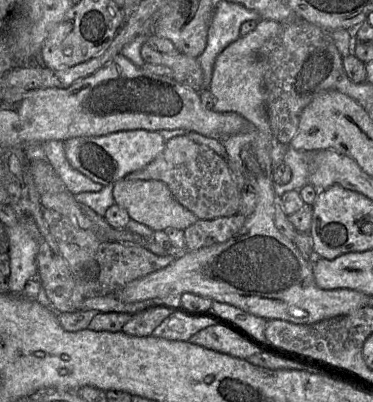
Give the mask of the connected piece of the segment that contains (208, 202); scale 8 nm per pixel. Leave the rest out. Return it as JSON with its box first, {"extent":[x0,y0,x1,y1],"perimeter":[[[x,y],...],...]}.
{"extent":[124,136,240,220],"perimeter":[[[177,136],[168,140],[164,150],[152,162],[124,179],[164,182],[175,199],[199,220],[228,217],[239,213],[240,194],[226,158],[187,136]]]}

